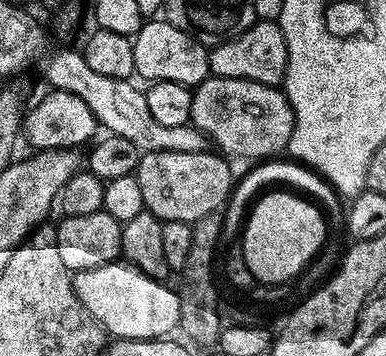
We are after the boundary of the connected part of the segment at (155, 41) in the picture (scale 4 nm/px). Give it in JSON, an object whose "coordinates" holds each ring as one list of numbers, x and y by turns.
{"coordinates":[[164,17,149,18,140,27,140,31,132,39,134,49,134,72,137,76,148,79,152,83,174,81,183,87,193,89,209,78,209,48,199,43,190,33,182,33,174,24]]}

